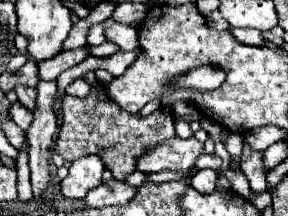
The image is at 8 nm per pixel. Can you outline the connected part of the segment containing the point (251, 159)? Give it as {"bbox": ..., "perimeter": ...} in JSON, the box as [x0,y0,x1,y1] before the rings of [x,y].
{"bbox":[241,143,267,197],"perimeter":[[[247,143],[243,145],[243,153],[241,153],[241,171],[249,179],[253,197],[267,189],[267,179],[265,179],[265,169],[263,169],[263,153],[253,151]]]}

